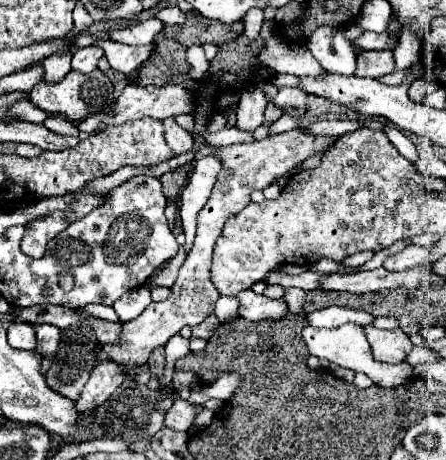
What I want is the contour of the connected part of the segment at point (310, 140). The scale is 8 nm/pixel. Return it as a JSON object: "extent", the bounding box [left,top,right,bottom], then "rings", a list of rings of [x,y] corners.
{"extent":[97,128,337,374],"rings":[[[295,128],[271,138],[265,138],[261,142],[249,142],[249,144],[233,144],[227,148],[217,148],[213,154],[221,156],[223,160],[223,170],[213,186],[213,192],[209,196],[209,202],[203,206],[203,210],[197,216],[197,234],[195,234],[195,244],[191,252],[187,254],[183,266],[179,268],[179,276],[173,284],[173,292],[167,300],[163,302],[151,302],[143,314],[135,320],[129,320],[121,328],[121,338],[115,344],[101,344],[97,350],[97,362],[111,360],[123,368],[123,374],[131,374],[135,368],[143,366],[151,354],[153,348],[165,346],[171,336],[179,334],[183,326],[197,326],[201,324],[209,314],[213,314],[215,302],[221,296],[217,288],[211,282],[209,270],[211,270],[211,254],[217,238],[221,236],[225,220],[243,210],[251,202],[249,194],[253,190],[263,190],[265,186],[273,184],[279,176],[291,174],[293,166],[305,162],[311,156],[325,154],[331,146],[335,146],[337,138],[335,136],[313,136],[305,132],[303,128]]]}

